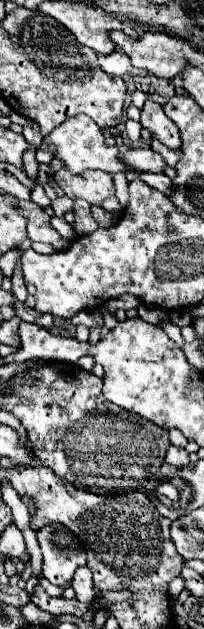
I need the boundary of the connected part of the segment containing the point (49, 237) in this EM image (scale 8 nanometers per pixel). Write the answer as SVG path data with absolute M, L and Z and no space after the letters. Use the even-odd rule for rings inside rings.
M18 201L16 211L20 211L20 215L24 215L28 221L28 239L30 241L50 243L54 249L68 247L68 241L56 233L56 229L50 225L50 217L34 201Z

